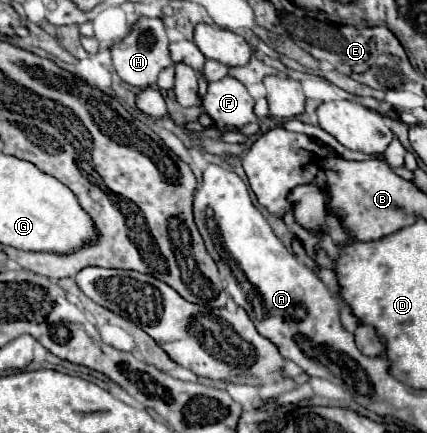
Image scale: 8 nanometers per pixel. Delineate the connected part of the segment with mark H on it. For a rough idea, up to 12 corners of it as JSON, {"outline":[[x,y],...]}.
{"outline":[[139,18],[111,48],[115,72],[155,86],[173,64],[161,18]]}

